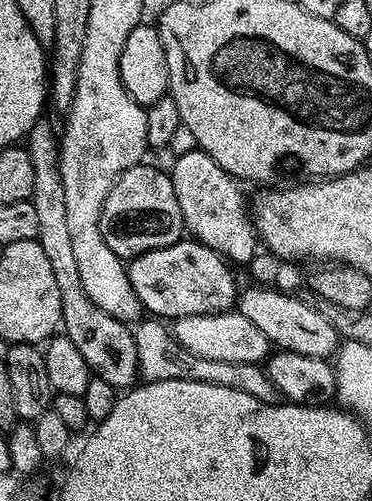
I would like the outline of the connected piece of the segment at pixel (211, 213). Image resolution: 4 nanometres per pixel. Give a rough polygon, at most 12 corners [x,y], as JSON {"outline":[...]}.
{"outline":[[197,147],[168,172],[185,232],[235,266],[260,242],[243,186]]}

